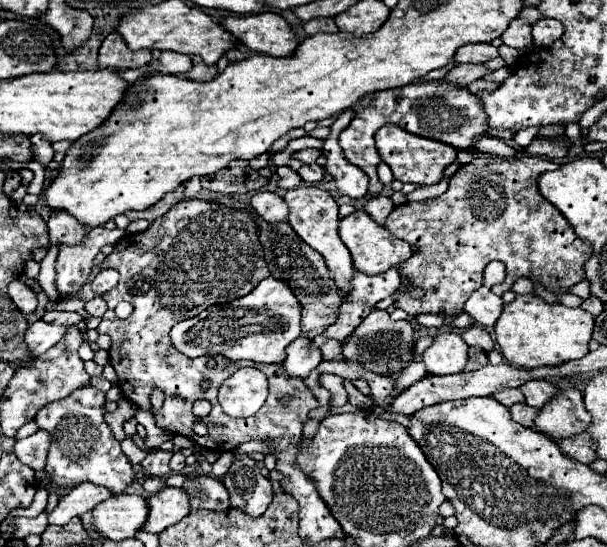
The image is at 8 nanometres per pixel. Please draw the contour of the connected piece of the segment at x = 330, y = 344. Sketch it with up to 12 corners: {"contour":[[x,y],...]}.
{"contour":[[321,335],[313,347],[321,349],[323,359],[337,359],[343,343]]}

